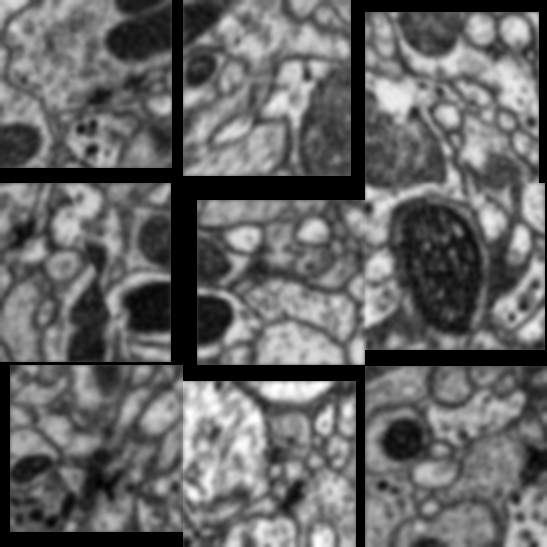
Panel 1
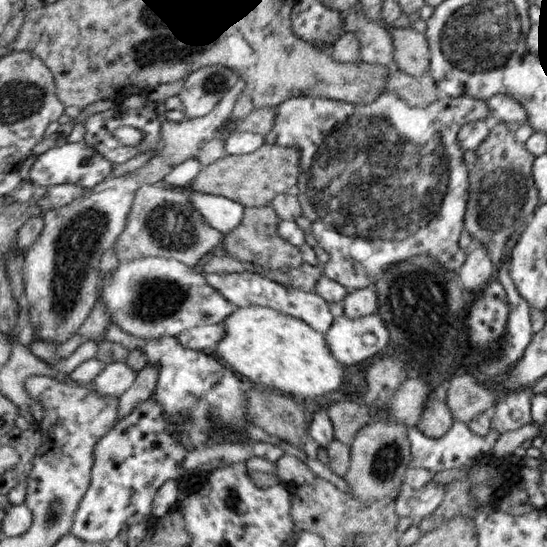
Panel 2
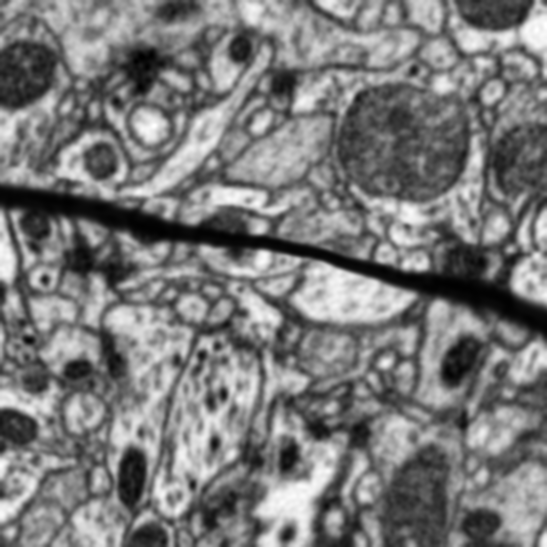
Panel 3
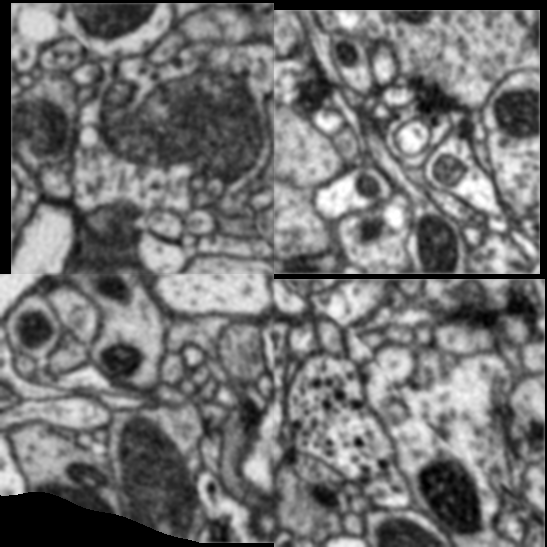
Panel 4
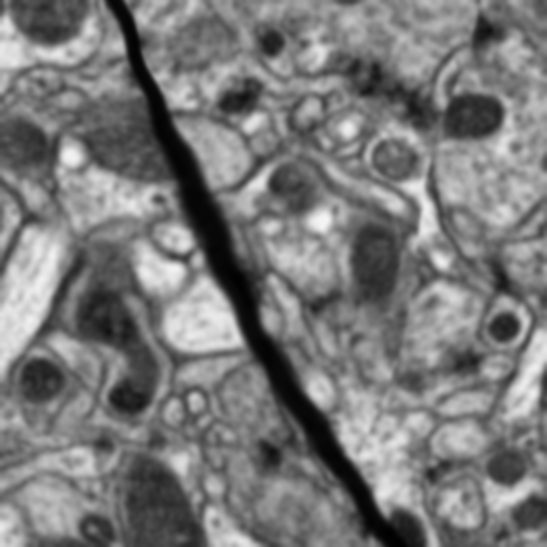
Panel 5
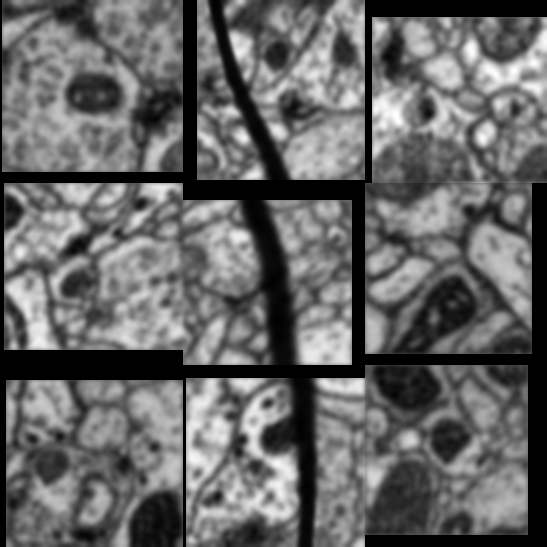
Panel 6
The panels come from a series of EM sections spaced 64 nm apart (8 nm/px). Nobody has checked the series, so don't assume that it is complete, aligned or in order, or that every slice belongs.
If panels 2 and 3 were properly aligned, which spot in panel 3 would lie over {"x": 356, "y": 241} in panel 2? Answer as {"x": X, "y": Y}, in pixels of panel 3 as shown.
{"x": 388, "y": 198}

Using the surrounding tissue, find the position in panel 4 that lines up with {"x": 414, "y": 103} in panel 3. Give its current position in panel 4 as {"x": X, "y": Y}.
{"x": 190, "y": 89}

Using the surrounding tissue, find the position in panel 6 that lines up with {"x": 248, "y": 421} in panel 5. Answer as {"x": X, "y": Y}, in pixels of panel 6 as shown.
{"x": 325, "y": 465}

